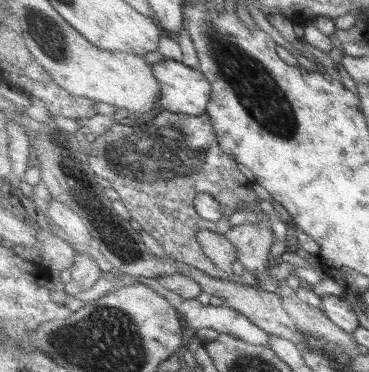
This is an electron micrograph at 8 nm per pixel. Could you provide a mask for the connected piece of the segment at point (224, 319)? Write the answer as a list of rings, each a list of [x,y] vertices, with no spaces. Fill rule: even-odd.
[[[197,298],[185,299],[179,310],[186,321],[197,331],[207,328],[215,329],[219,334],[237,336],[250,344],[271,347],[271,334],[261,329],[259,325],[255,325],[250,317],[240,314],[231,307],[203,305]]]

